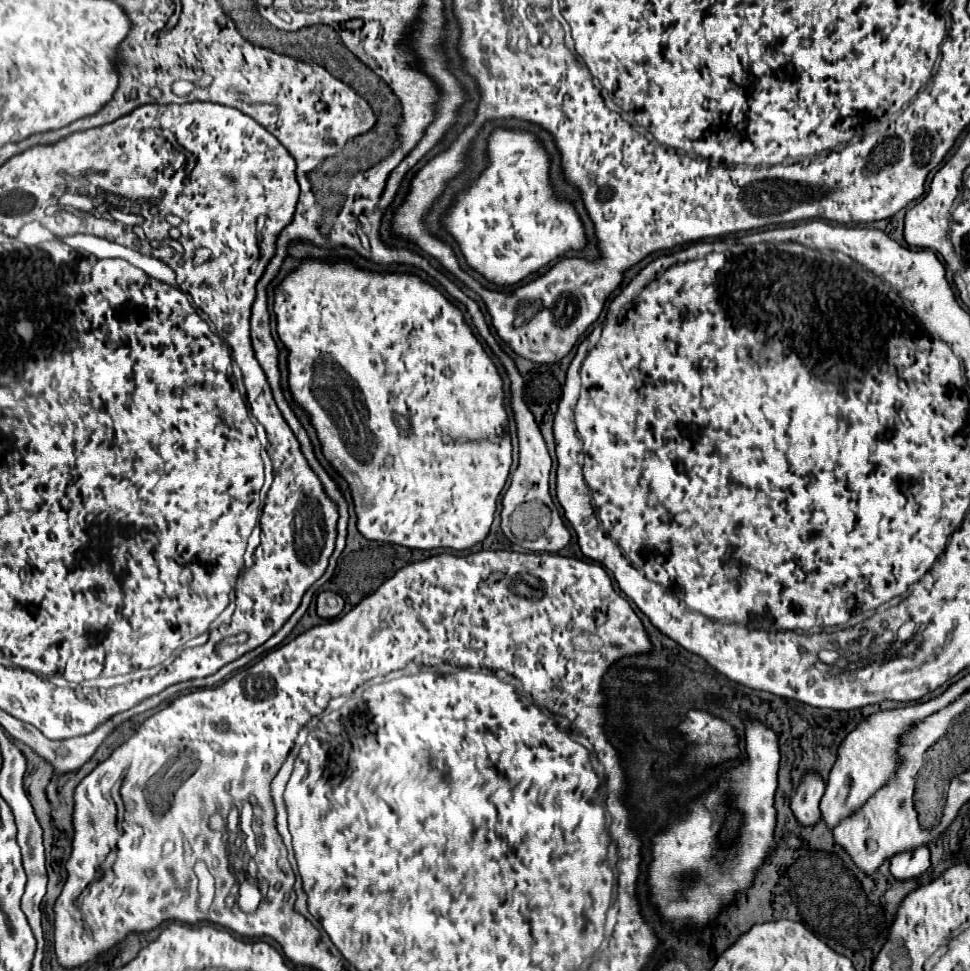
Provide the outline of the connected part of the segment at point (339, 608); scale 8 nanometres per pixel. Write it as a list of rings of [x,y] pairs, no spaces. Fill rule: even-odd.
[[[321,592],[317,596],[317,614],[325,620],[337,618],[343,612],[343,598],[337,592]]]

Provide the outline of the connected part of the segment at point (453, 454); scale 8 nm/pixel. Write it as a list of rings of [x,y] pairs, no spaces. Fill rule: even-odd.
[[[305,260],[299,270],[295,270],[291,276],[287,276],[281,282],[281,286],[275,288],[275,314],[277,314],[279,338],[289,348],[291,394],[295,402],[309,414],[317,430],[317,436],[321,440],[325,458],[349,482],[349,488],[355,500],[355,512],[359,518],[357,520],[359,532],[367,540],[393,542],[407,548],[421,548],[421,550],[431,550],[431,548],[465,550],[481,542],[493,524],[497,496],[509,477],[512,444],[507,434],[507,412],[503,408],[503,386],[501,386],[499,372],[491,362],[491,358],[487,356],[487,352],[483,350],[483,346],[479,344],[479,340],[473,336],[471,328],[465,324],[459,308],[455,308],[437,288],[429,286],[417,276],[373,274],[373,272],[353,268],[349,262],[323,264],[323,262]]]

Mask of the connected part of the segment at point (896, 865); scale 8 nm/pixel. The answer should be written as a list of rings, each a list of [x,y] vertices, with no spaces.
[[[915,848],[891,858],[891,874],[897,880],[919,878],[929,868],[929,848]]]

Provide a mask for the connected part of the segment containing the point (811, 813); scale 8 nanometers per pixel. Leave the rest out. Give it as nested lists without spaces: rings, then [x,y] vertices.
[[[813,770],[805,772],[799,788],[795,790],[795,794],[791,798],[791,810],[803,826],[813,826],[819,822],[819,818],[821,818],[819,800],[823,796],[823,792],[825,792],[825,782],[823,782],[821,774],[813,772]]]

